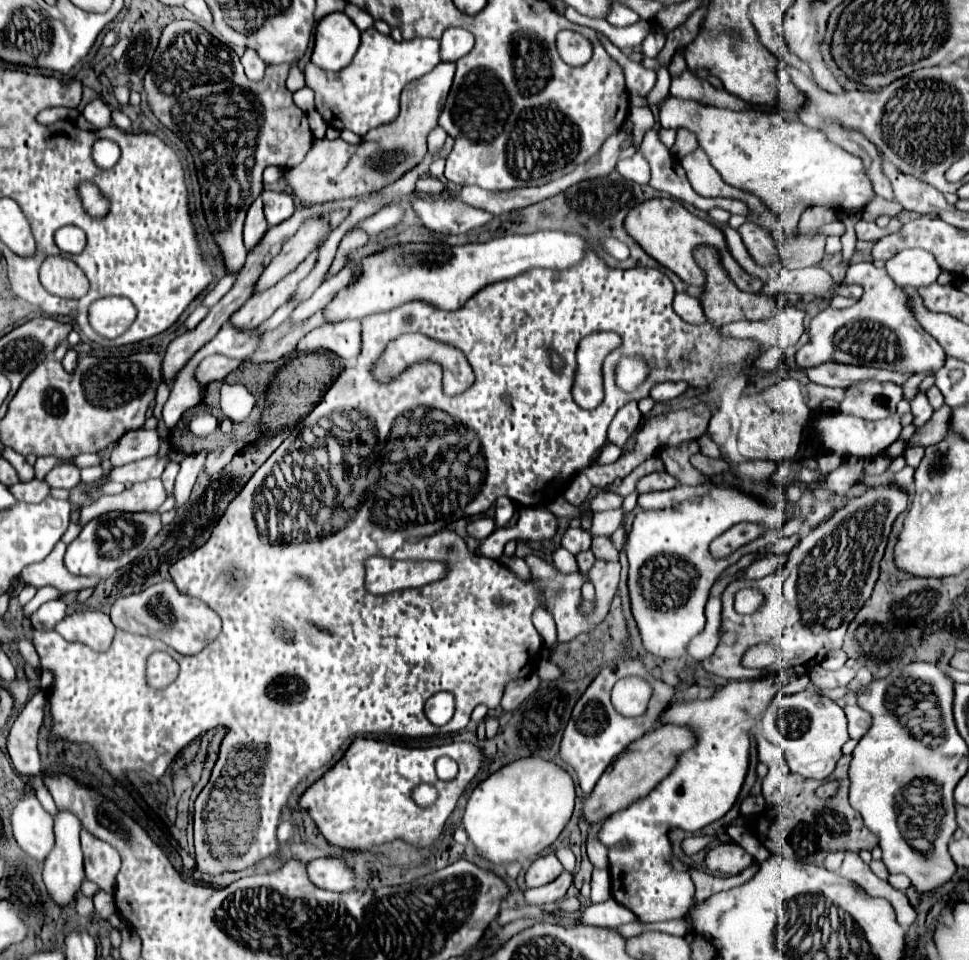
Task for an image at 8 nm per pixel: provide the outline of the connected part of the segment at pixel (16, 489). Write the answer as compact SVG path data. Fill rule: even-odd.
M33 479L27 483L17 483L9 489L13 491L17 501L25 501L25 503L41 503L51 493L51 487L39 479Z

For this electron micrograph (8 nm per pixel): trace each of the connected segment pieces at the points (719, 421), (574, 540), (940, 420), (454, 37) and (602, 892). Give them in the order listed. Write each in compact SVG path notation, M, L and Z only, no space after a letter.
M717 411L711 421L709 421L709 427L707 427L707 435L717 443L717 445L725 445L725 439L727 439L727 433L729 433L729 417L721 411Z
M567 529L561 539L561 547L577 555L579 551L587 551L591 547L591 535L583 529Z
M943 405L939 411L933 413L933 417L915 431L915 435L909 439L911 445L933 445L939 443L947 433L951 431L951 407Z
M449 27L441 37L441 61L457 61L473 49L473 35L463 27Z
M593 869L591 877L591 901L601 903L611 897L611 881L607 869Z

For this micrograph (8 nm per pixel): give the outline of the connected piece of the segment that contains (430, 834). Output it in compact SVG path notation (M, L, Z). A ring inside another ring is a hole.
M355 739L353 745L343 755L343 759L303 793L299 805L309 811L319 831L333 845L351 845L351 849L367 849L371 845L381 845L393 839L403 839L411 845L425 847L425 845L431 845L441 835L447 817L453 813L457 799L461 797L469 781L475 777L479 763L481 763L481 753L471 743L449 743L449 745L427 747L427 749L411 749L411 747L401 747L401 745L375 741L375 739ZM441 755L447 755L459 763L459 773L453 781L441 781L435 775L435 761ZM419 783L431 783L437 787L439 799L435 805L423 809L413 803L411 791Z

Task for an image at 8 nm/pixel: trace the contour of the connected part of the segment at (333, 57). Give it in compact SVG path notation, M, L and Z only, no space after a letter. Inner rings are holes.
M345 13L325 15L315 29L315 47L311 63L325 71L345 69L361 43L361 31Z

